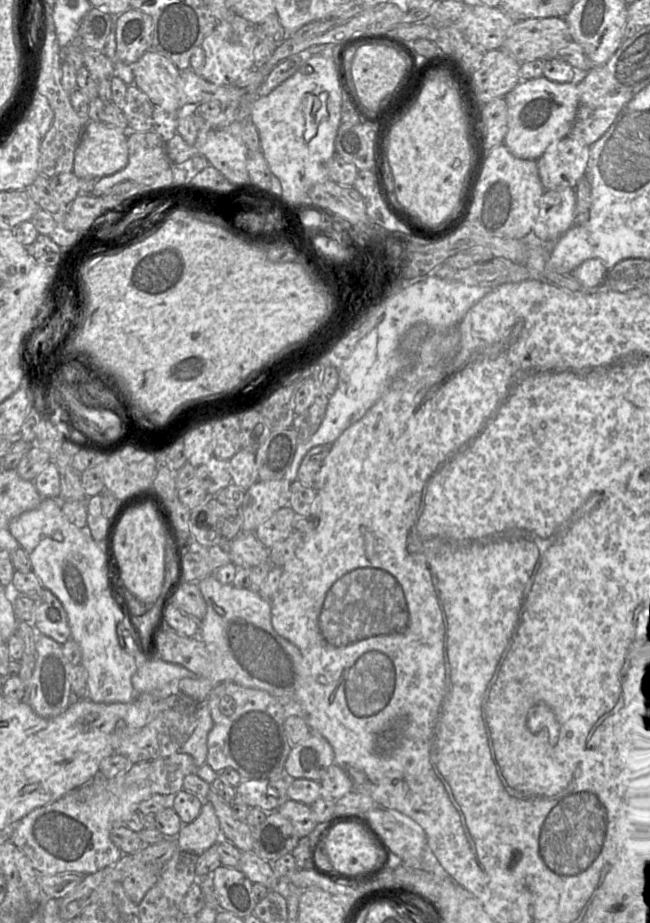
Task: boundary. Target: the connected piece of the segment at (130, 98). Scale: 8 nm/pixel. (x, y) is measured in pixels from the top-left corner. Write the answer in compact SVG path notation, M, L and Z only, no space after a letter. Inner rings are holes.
M128 85L126 105L123 113L128 122L128 130L145 132L153 128L154 104L136 85Z

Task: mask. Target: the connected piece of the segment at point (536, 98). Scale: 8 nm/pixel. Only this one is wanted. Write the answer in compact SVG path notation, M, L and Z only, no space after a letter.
M540 77L521 82L505 97L508 132L504 144L517 158L538 160L549 146L569 136L578 111L578 85Z

